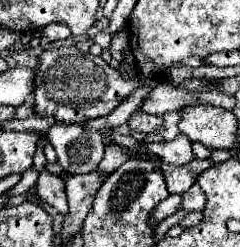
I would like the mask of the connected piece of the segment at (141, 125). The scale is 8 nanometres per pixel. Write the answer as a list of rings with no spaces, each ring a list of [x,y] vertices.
[[[137,111],[129,117],[129,127],[131,131],[137,131],[137,133],[143,133],[143,135],[153,135],[157,129],[163,129],[163,117],[161,115],[149,115],[149,113],[143,113],[143,111]]]

